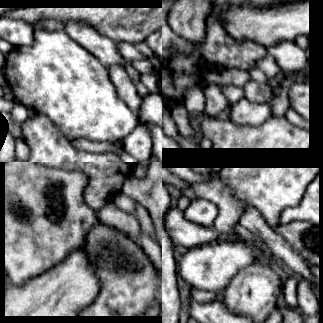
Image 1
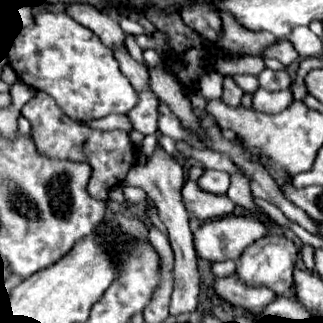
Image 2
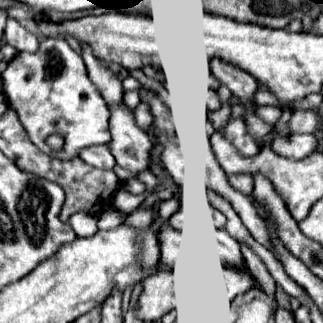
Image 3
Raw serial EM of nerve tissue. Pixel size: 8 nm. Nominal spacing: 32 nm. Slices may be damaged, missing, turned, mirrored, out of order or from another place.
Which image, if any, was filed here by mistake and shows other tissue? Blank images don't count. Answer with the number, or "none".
none

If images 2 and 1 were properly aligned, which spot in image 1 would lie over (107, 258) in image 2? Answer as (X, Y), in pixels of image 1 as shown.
(98, 266)

